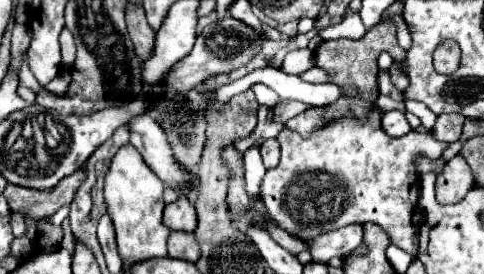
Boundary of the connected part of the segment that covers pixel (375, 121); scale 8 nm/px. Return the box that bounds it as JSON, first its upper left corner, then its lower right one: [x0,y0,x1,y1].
[259,105,447,255]

